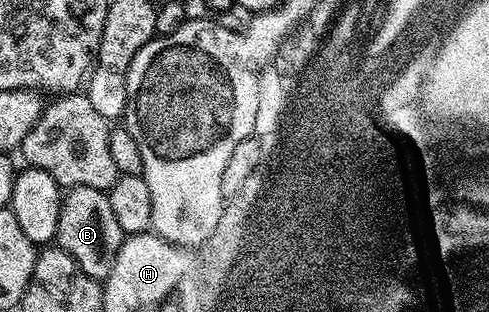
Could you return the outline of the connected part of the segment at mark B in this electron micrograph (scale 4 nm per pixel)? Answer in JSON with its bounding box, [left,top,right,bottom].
[55,185,124,283]

